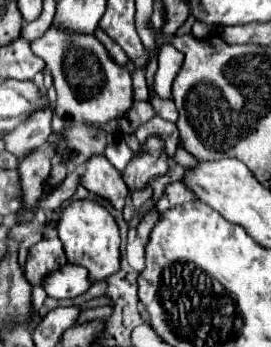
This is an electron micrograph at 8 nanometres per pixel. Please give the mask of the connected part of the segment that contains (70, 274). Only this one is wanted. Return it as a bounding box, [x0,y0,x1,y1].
[43,264,93,298]

